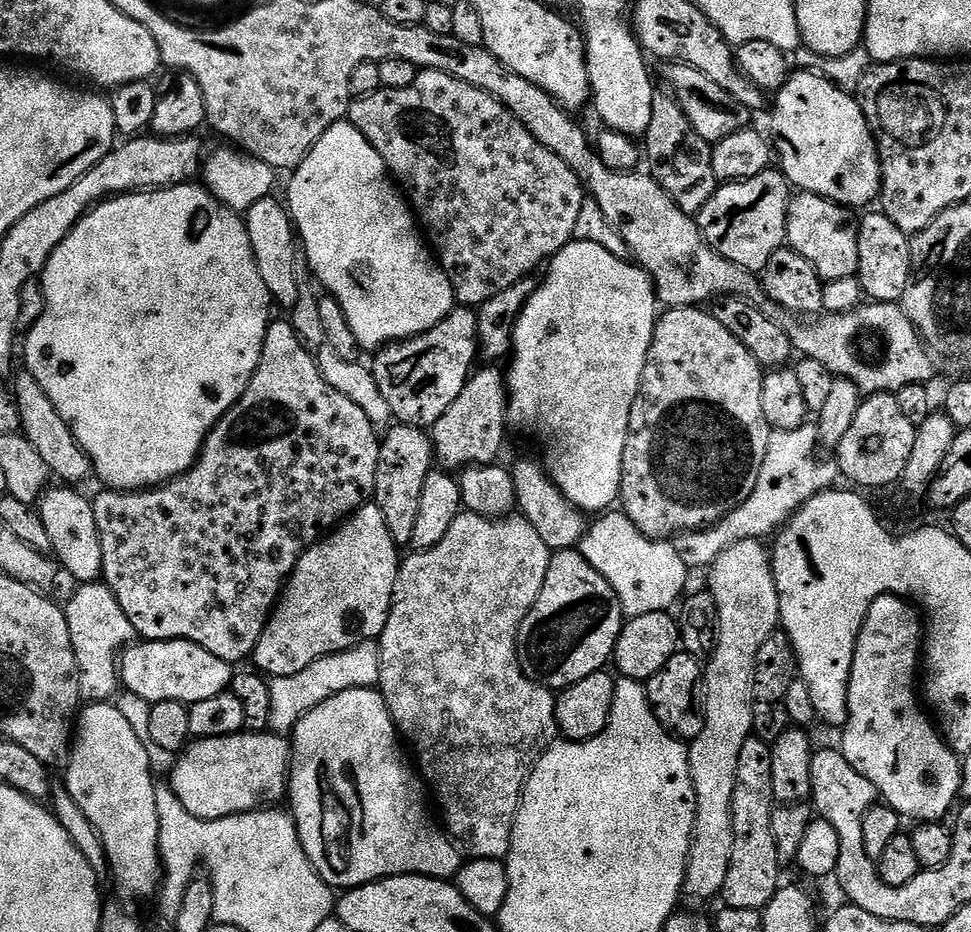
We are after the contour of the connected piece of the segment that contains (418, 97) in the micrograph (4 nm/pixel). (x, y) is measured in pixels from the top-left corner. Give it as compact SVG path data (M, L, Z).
M427 70L417 71L414 82L402 90L393 88L381 88L380 91L369 96L357 96L348 105L347 123L353 124L378 150L382 162L387 166L388 171L395 183L402 189L417 221L430 245L442 271L450 278L452 292L456 296L456 304L460 306L479 306L494 298L494 294L499 294L501 290L507 290L514 286L514 282L529 279L533 275L532 271L545 262L551 261L553 256L558 255L563 248L574 238L574 226L578 226L578 214L582 211L582 206L586 199L585 185L581 184L580 179L546 146L542 146L532 137L530 130L506 110L490 94L478 90L478 86L470 86L470 82L454 78L445 72L430 72Z

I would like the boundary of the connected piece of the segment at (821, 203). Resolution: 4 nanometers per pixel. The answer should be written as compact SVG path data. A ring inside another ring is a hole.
M797 191L788 201L787 247L792 248L818 273L821 281L856 276L858 270L858 220L853 209L835 204L813 192Z

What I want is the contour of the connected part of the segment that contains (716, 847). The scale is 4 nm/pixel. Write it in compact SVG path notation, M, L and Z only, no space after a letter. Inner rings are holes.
M742 540L730 546L716 559L710 566L707 573L707 591L711 592L714 602L718 602L718 622L716 623L716 649L712 651L710 659L707 661L704 670L704 725L702 734L698 734L695 740L691 741L688 749L688 761L690 762L690 774L694 782L694 794L696 795L696 825L692 831L692 845L688 855L688 865L684 875L683 895L692 900L712 900L720 896L722 886L726 882L726 874L730 870L730 850L734 850L734 830L732 829L732 799L734 798L734 786L736 785L736 775L738 774L738 757L742 754L742 746L747 742L752 731L752 679L754 678L754 666L758 658L758 650L766 638L770 638L781 627L780 622L780 603L778 602L778 590L774 582L772 573L772 557L769 549L759 540Z

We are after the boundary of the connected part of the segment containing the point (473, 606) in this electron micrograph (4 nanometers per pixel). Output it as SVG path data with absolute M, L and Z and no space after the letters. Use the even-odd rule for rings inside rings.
M467 510L450 526L446 538L425 552L413 551L412 557L405 559L400 566L396 579L396 593L392 599L390 618L382 630L378 641L380 646L380 682L378 691L384 696L386 706L396 724L397 733L405 741L416 747L416 756L420 759L418 772L421 777L436 791L436 800L440 803L440 812L444 815L443 827L453 841L462 845L463 851L472 858L490 858L504 860L510 850L512 828L516 825L516 815L520 809L520 799L524 797L524 786L532 768L540 761L541 754L557 739L556 696L543 684L532 679L522 670L520 659L516 653L518 630L530 614L538 594L542 590L542 582L546 582L546 570L550 566L552 552L542 542L542 538L534 531L534 526L526 522L519 514L505 516L498 520L489 520L487 516L476 516Z

